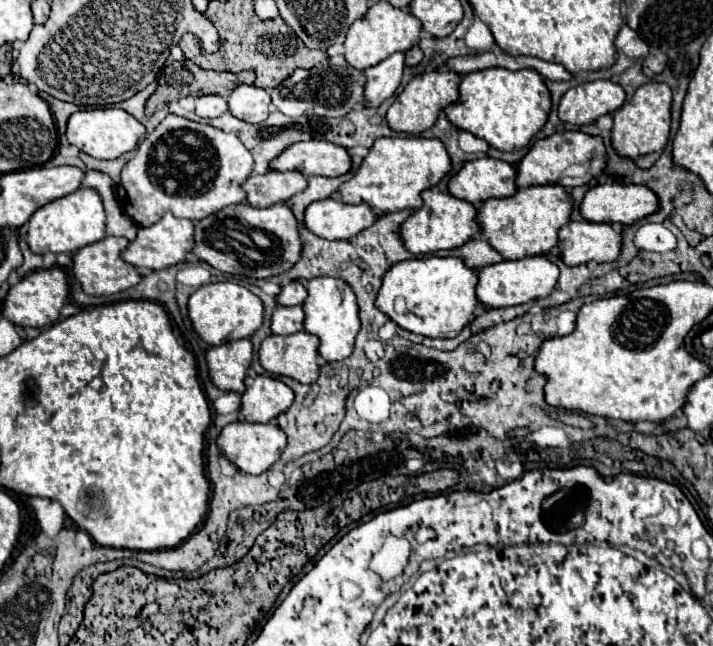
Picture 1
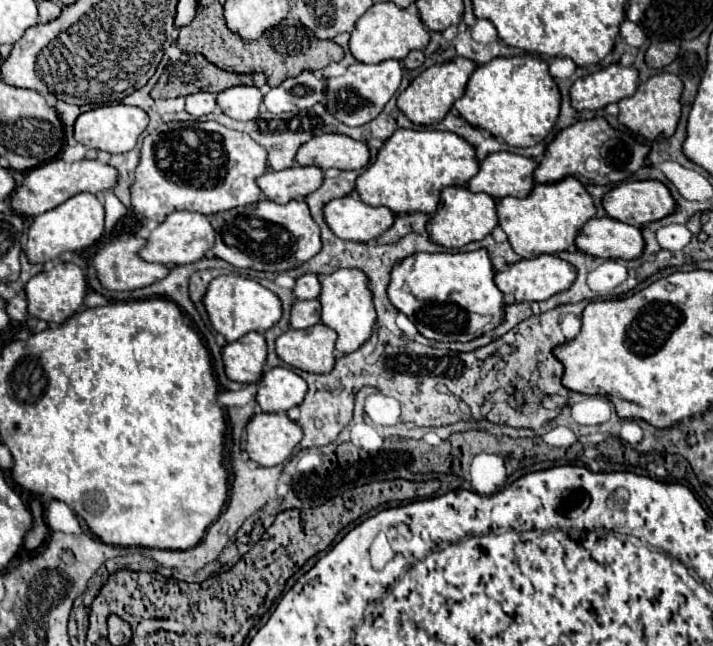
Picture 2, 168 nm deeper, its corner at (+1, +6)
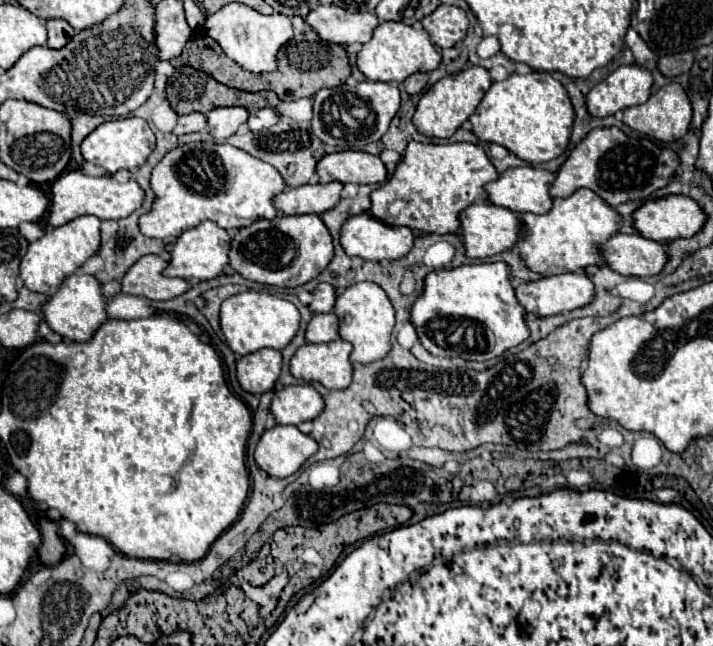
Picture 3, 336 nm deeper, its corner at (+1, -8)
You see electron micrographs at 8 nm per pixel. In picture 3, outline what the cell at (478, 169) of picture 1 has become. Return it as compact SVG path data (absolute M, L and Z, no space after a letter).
M512 167L486 185L488 201L514 213L546 213L552 207L548 189L554 173L534 167Z

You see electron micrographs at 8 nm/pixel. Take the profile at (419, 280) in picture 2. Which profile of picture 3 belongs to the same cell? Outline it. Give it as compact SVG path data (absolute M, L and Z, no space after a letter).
M506 263L462 265L428 273L422 295L412 305L410 323L416 327L418 339L428 353L470 361L494 359L530 335L524 323L524 309L514 297Z

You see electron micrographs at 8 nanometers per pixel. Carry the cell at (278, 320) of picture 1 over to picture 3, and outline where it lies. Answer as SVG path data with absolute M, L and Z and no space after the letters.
M314 313L306 325L306 343L328 343L338 339L338 319L334 313Z

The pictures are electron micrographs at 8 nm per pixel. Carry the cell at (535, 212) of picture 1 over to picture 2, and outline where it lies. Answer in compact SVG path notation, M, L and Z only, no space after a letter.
M566 177L558 183L536 185L534 191L524 199L504 197L498 203L500 227L506 231L512 249L522 259L534 259L544 253L556 255L560 251L570 249L576 243L576 237L582 231L584 223L590 221L594 215L596 215L594 197L574 177Z

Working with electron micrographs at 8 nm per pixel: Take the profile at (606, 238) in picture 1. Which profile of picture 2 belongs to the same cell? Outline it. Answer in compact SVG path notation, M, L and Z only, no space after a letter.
M610 217L590 219L576 237L578 249L602 259L636 259L644 251L642 229Z

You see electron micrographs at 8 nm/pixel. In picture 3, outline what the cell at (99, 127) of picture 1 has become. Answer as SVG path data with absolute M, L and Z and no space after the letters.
M124 117L124 119L116 119L116 121L108 121L102 123L100 127L96 127L80 145L82 149L82 157L102 169L106 169L108 173L116 173L118 169L134 169L140 167L146 157L152 153L154 149L154 133L148 127L148 123L140 117Z

